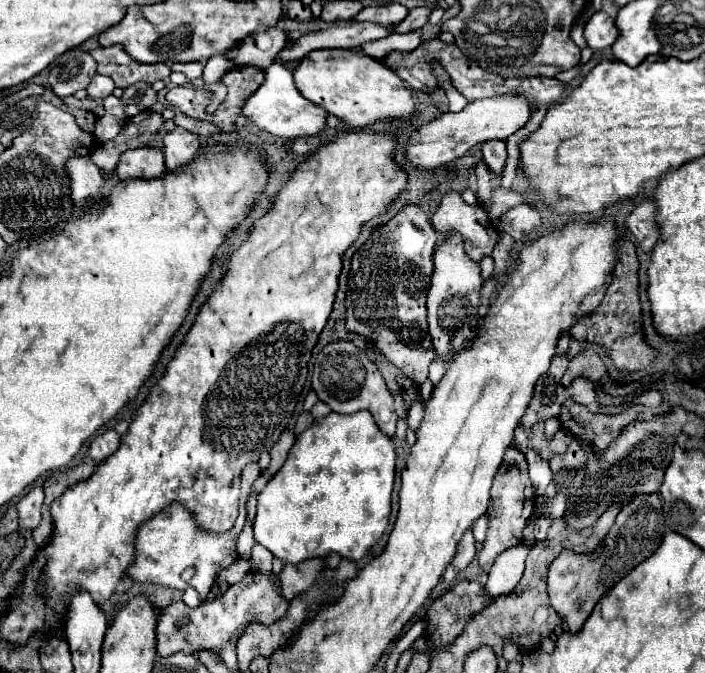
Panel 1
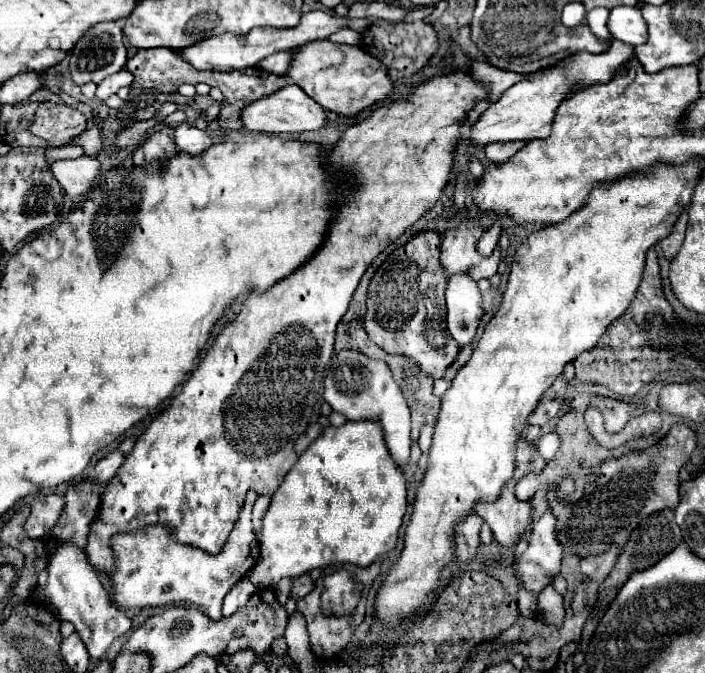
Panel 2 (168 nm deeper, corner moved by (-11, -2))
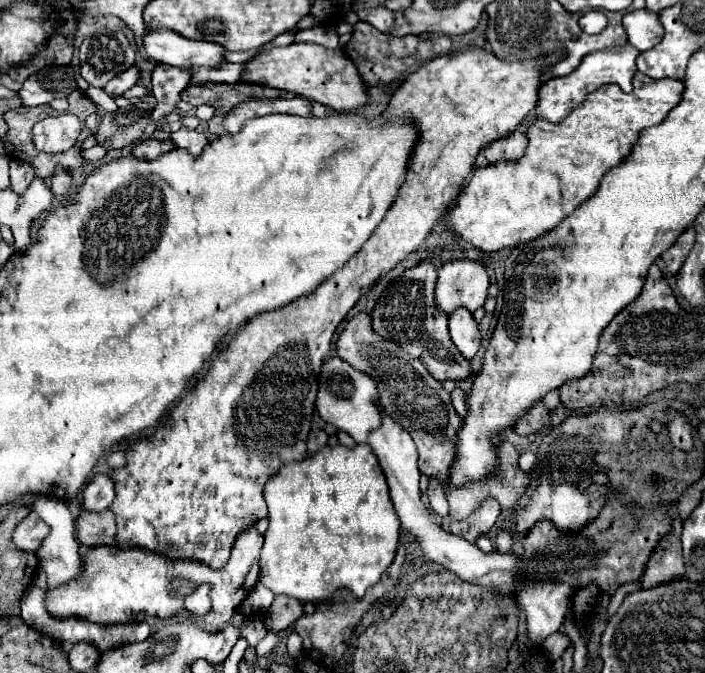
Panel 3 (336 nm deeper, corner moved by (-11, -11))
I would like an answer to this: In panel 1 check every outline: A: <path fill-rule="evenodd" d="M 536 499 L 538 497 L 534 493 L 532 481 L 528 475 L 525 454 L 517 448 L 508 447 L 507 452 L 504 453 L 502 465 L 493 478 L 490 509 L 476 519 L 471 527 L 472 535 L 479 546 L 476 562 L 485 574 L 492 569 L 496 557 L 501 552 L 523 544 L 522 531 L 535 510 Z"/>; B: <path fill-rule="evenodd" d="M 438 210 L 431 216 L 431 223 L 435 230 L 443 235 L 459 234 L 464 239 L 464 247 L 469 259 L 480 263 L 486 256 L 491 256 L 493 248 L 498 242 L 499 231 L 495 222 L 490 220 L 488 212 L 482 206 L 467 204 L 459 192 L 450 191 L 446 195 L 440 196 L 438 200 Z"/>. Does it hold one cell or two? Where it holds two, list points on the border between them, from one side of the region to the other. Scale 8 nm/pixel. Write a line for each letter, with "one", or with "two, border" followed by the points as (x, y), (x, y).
A: two, border (488, 512), (488, 527), (485, 537), (479, 546)
B: one

